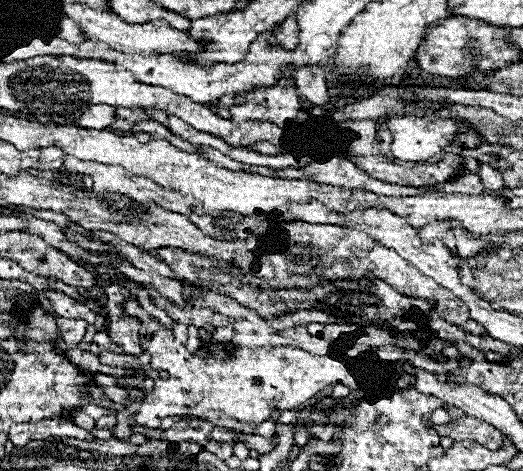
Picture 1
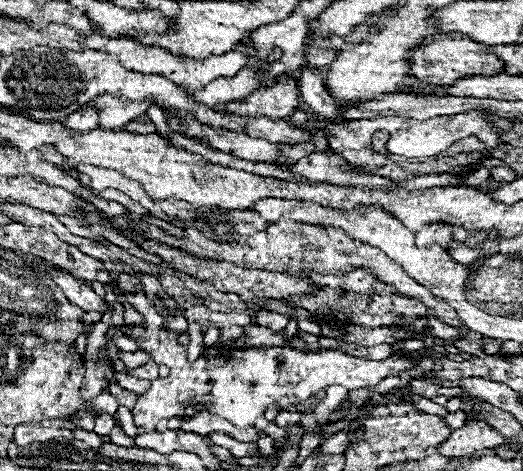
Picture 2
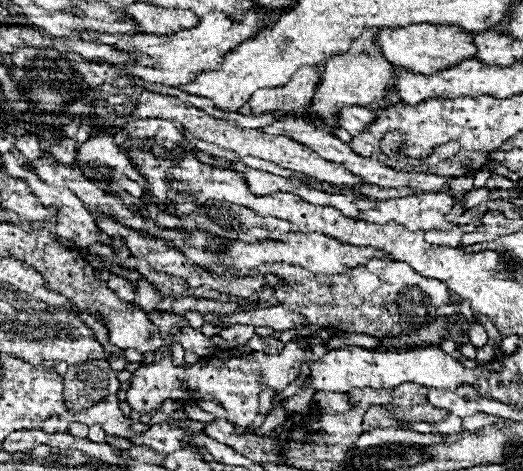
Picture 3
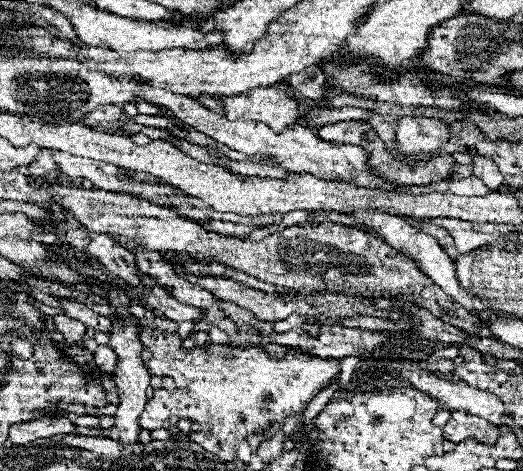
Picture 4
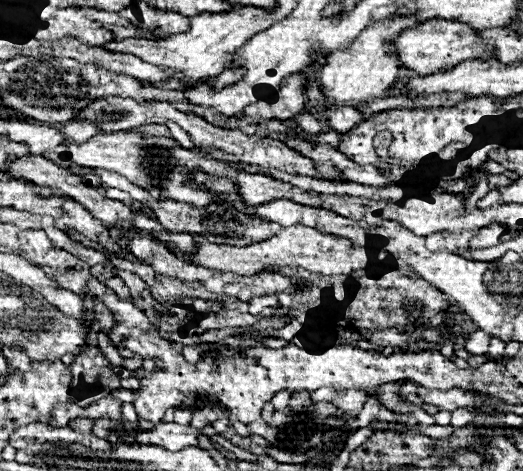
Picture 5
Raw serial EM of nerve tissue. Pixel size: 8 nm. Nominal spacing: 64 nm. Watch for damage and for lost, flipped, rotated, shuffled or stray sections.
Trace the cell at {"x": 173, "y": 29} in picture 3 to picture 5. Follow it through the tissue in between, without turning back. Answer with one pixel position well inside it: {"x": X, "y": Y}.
{"x": 163, "y": 24}

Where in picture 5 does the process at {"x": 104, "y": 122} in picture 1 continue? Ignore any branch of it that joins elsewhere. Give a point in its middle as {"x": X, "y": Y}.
{"x": 80, "y": 131}

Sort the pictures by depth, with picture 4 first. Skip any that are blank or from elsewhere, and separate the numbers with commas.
4, 1, 2, 5, 3

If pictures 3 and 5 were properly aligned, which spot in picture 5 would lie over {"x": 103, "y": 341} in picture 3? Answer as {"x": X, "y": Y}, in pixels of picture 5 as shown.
{"x": 102, "y": 337}

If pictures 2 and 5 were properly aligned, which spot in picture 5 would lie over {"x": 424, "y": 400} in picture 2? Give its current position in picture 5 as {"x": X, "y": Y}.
{"x": 419, "y": 411}

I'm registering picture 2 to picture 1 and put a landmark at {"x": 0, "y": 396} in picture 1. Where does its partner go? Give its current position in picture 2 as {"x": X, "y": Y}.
{"x": 7, "y": 392}

